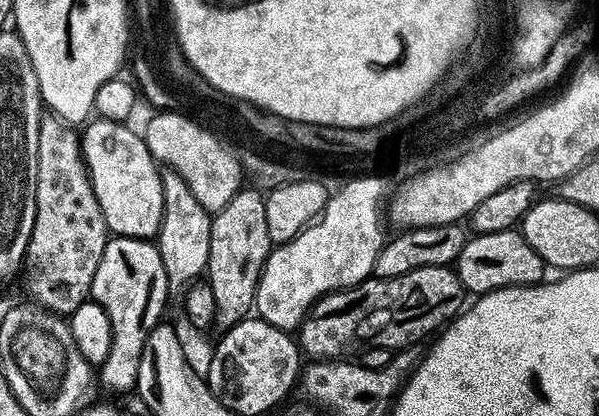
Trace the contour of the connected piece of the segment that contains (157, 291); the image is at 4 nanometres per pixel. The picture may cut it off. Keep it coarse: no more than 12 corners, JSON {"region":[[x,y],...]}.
{"region":[[110,240],[91,298],[107,312],[100,367],[136,391],[145,345],[171,299],[156,241]]}

